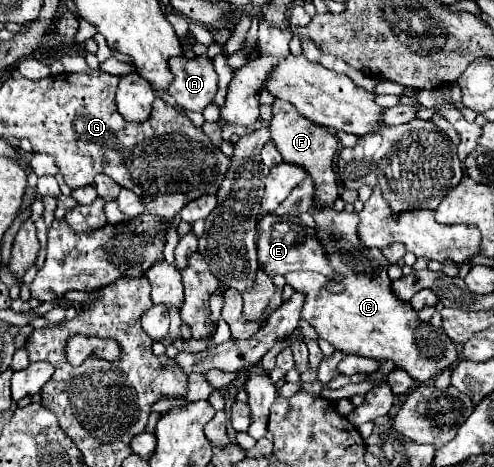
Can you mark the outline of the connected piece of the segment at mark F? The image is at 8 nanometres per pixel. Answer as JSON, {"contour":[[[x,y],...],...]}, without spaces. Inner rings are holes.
{"contour":[[[276,99],[272,103],[272,119],[270,119],[270,133],[272,141],[280,149],[282,157],[286,163],[296,163],[306,167],[310,177],[316,183],[316,203],[318,205],[332,205],[338,197],[338,185],[336,185],[336,175],[334,175],[334,155],[338,151],[338,137],[332,135],[328,129],[300,117],[288,101]]]}

